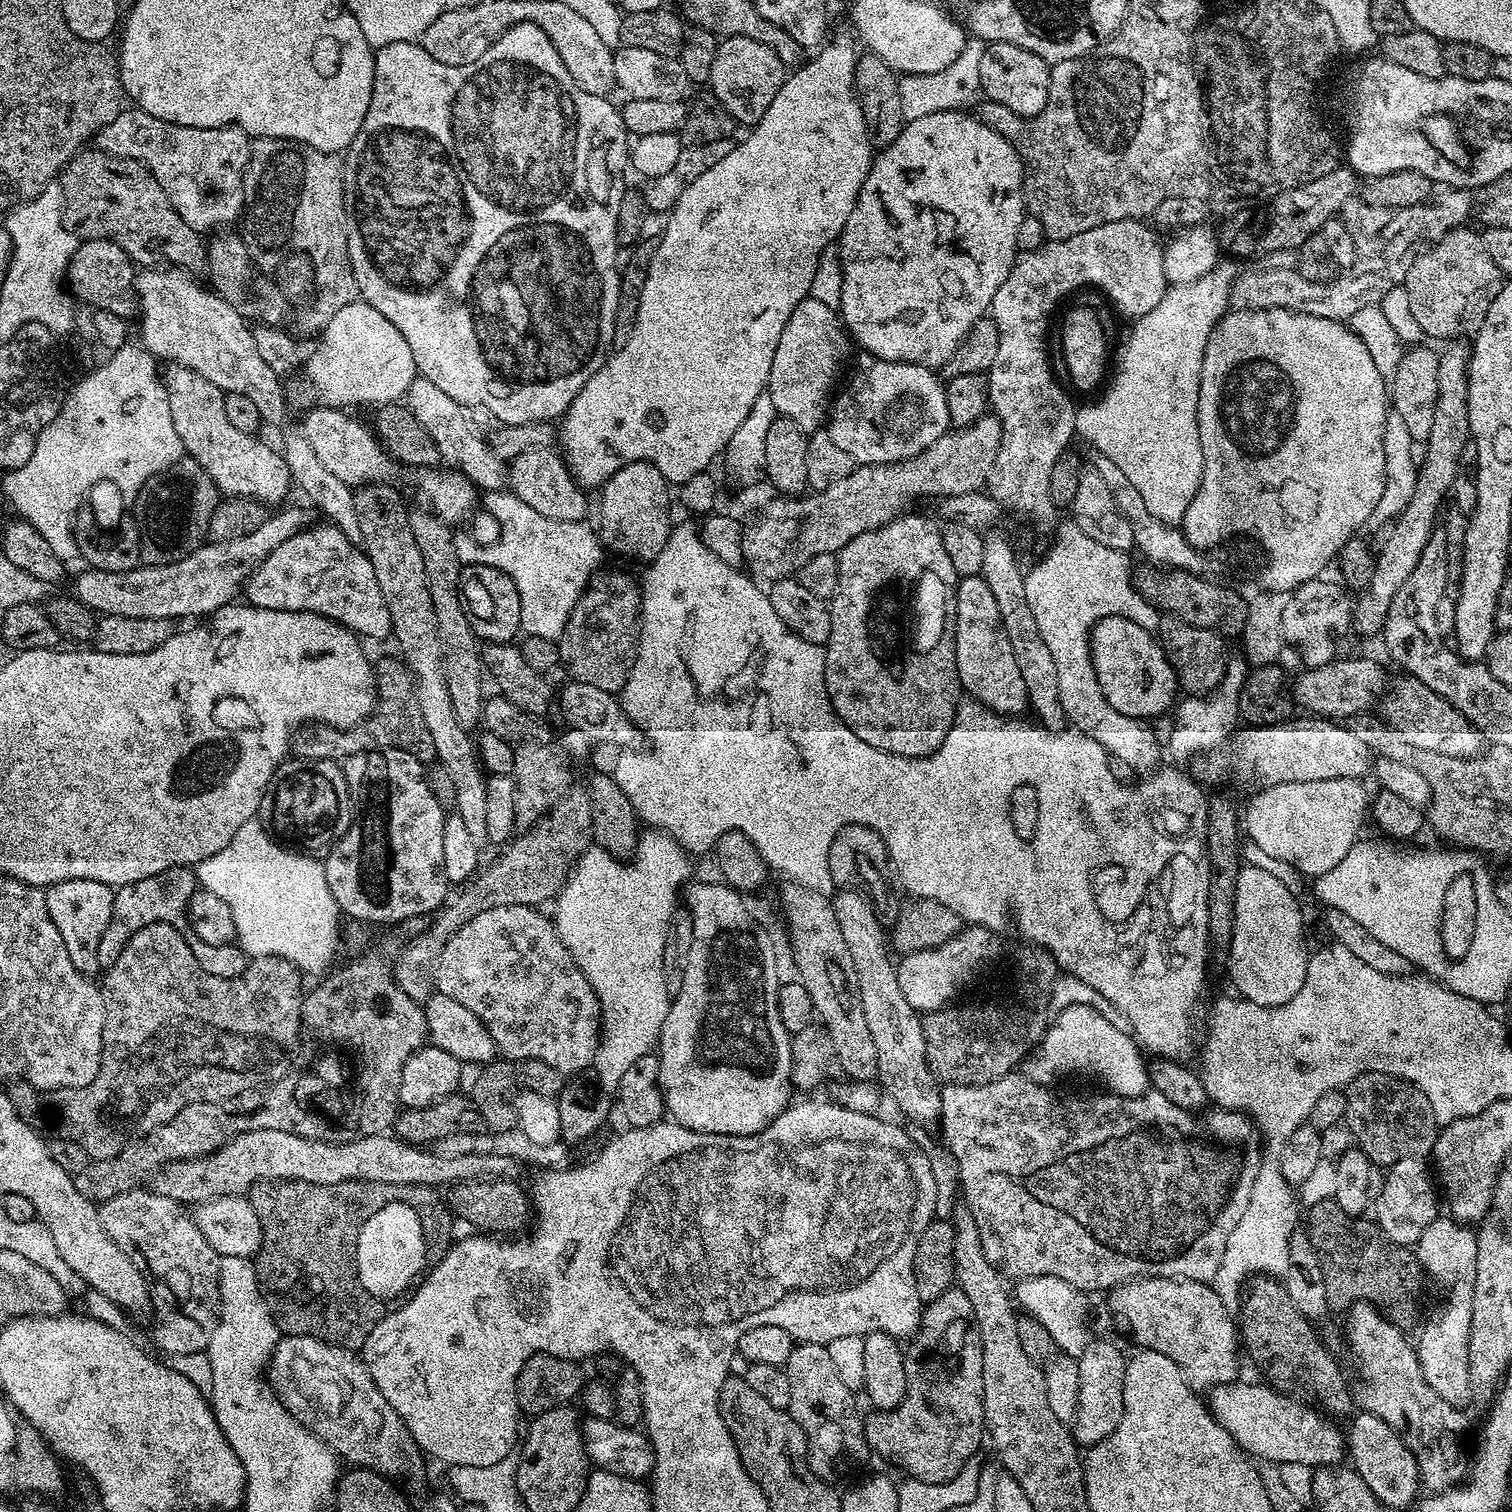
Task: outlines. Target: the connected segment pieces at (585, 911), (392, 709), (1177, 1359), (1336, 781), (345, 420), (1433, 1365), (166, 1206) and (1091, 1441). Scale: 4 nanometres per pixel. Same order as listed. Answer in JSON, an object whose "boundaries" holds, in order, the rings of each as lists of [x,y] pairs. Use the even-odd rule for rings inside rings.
{"boundaries":[[[[648,830],[645,833],[645,836],[643,833],[637,839],[636,851],[630,862],[618,860],[606,850],[595,846],[587,848],[583,857],[577,860],[575,868],[572,869],[572,875],[569,876],[568,881],[560,890],[560,895],[554,901],[554,907],[556,907],[554,923],[558,934],[562,938],[562,942],[570,950],[574,962],[582,970],[582,974],[588,979],[590,986],[596,991],[596,996],[600,1000],[600,1010],[603,1016],[602,1035],[600,1038],[600,1049],[596,1051],[594,1073],[596,1072],[597,1077],[595,1076],[595,1079],[598,1081],[599,1087],[608,1094],[615,1093],[616,1087],[622,1082],[622,1074],[626,1074],[626,1070],[630,1070],[630,1066],[634,1066],[634,1062],[638,1062],[638,1058],[649,1055],[657,1047],[660,1031],[666,1022],[666,1014],[668,1013],[668,1005],[670,1003],[668,980],[663,972],[663,946],[666,943],[667,928],[671,924],[671,918],[678,911],[678,897],[681,895],[685,885],[689,883],[690,877],[688,875],[692,872],[691,866],[688,865],[688,860],[690,860],[689,853],[685,852],[684,847],[673,836],[669,836],[667,832],[659,830]]],[[[393,656],[382,657],[380,664],[378,660],[378,707],[372,715],[363,724],[358,724],[354,728],[337,730],[325,727],[317,731],[320,732],[317,736],[297,735],[294,740],[294,752],[297,757],[340,762],[359,752],[379,752],[381,748],[397,748],[409,752],[413,758],[421,762],[436,760],[434,741],[430,738],[430,730],[425,720],[422,719],[412,673],[408,671],[403,659]]],[[[1141,1276],[1118,1284],[1107,1293],[1108,1308],[1128,1327],[1132,1340],[1141,1349],[1166,1354],[1182,1370],[1186,1382],[1197,1394],[1207,1393],[1219,1384],[1229,1384],[1237,1379],[1236,1367],[1240,1360],[1236,1357],[1238,1348],[1238,1324],[1233,1313],[1218,1298],[1211,1283],[1203,1280],[1175,1280],[1161,1276]]],[[[1326,778],[1322,782],[1298,782],[1298,788],[1290,792],[1286,792],[1286,788],[1282,792],[1280,784],[1262,788],[1251,797],[1248,809],[1242,812],[1247,839],[1249,836],[1256,843],[1262,855],[1297,868],[1304,876],[1315,878],[1326,874],[1326,870],[1334,870],[1334,866],[1338,866],[1338,862],[1342,862],[1356,841],[1361,839],[1360,827],[1364,820],[1366,824],[1366,813],[1370,808],[1370,792],[1362,785],[1360,780],[1354,778]]],[[[312,406],[304,416],[302,431],[314,449],[314,454],[318,454],[318,462],[322,462],[330,474],[336,475],[349,486],[363,486],[389,479],[388,475],[394,467],[393,461],[384,452],[373,431],[369,427],[367,429],[362,421],[355,420],[347,411]]],[[[1437,1218],[1426,1226],[1425,1232],[1414,1245],[1420,1267],[1440,1284],[1452,1284],[1444,1305],[1432,1316],[1432,1321],[1424,1328],[1416,1357],[1420,1360],[1426,1383],[1435,1388],[1443,1400],[1464,1406],[1472,1400],[1470,1390],[1470,1362],[1468,1343],[1470,1342],[1470,1314],[1474,1298],[1474,1278],[1476,1277],[1476,1234],[1471,1227],[1451,1218]]],[[[139,1187],[101,1203],[98,1211],[106,1234],[115,1242],[118,1250],[122,1250],[122,1254],[126,1254],[123,1248],[136,1246],[144,1250],[152,1268],[158,1272],[158,1276],[147,1276],[147,1282],[170,1282],[148,1286],[162,1286],[170,1292],[172,1288],[178,1292],[186,1292],[190,1282],[202,1282],[210,1288],[212,1278],[218,1278],[218,1255],[206,1242],[202,1231],[198,1230],[189,1209],[179,1200]]],[[[1092,1338],[1078,1357],[1078,1414],[1070,1431],[1080,1446],[1091,1446],[1102,1442],[1122,1422],[1122,1390],[1124,1389],[1123,1356],[1108,1340]]]]}

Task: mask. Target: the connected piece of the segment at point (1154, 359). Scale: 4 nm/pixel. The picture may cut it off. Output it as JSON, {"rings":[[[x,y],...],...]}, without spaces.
{"rings":[[[1221,262],[1217,264],[1214,270],[1210,270],[1210,274],[1205,274],[1203,278],[1198,278],[1198,282],[1182,282],[1181,284],[1173,284],[1168,287],[1166,294],[1162,294],[1162,302],[1158,302],[1158,306],[1154,306],[1154,310],[1150,310],[1150,314],[1142,314],[1135,317],[1133,324],[1136,325],[1129,330],[1128,337],[1125,338],[1124,345],[1120,348],[1120,357],[1117,360],[1115,357],[1114,371],[1103,389],[1103,392],[1105,391],[1104,397],[1101,400],[1094,401],[1093,404],[1083,405],[1081,403],[1076,409],[1075,435],[1079,439],[1081,436],[1086,443],[1093,444],[1091,447],[1095,451],[1106,454],[1106,458],[1110,458],[1110,462],[1115,462],[1126,473],[1126,478],[1130,478],[1130,483],[1136,487],[1138,494],[1142,494],[1142,499],[1146,501],[1146,510],[1150,510],[1150,514],[1154,514],[1154,518],[1158,518],[1163,524],[1179,525],[1190,506],[1192,495],[1200,489],[1200,475],[1204,469],[1204,463],[1202,462],[1202,446],[1198,438],[1196,411],[1198,410],[1198,386],[1200,385],[1200,375],[1202,374],[1202,358],[1206,354],[1206,342],[1210,342],[1210,334],[1216,329],[1216,323],[1229,311],[1228,295],[1237,275],[1238,268],[1235,268],[1232,264],[1227,264],[1227,262]]]}

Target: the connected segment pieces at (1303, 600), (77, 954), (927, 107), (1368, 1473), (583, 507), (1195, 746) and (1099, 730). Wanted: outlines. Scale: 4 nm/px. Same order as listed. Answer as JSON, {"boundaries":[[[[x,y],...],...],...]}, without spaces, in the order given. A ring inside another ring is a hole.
{"boundaries":[[[[1325,578],[1308,580],[1300,588],[1292,591],[1286,610],[1281,617],[1283,643],[1293,648],[1308,668],[1320,667],[1337,659],[1336,647],[1340,639],[1352,628],[1353,601],[1336,584]]],[[[74,878],[51,884],[44,897],[46,910],[50,910],[50,918],[54,918],[58,934],[62,934],[62,942],[66,946],[66,954],[70,954],[70,962],[74,962],[74,967],[82,975],[95,977],[95,972],[101,971],[98,942],[102,942],[102,934],[106,934],[106,926],[110,926],[110,914],[116,897],[113,885],[94,882],[90,878]]],[[[975,38],[965,39],[962,52],[944,70],[934,74],[920,74],[913,71],[910,76],[898,79],[898,102],[902,102],[905,121],[926,118],[926,114],[954,112],[963,109],[981,91],[979,71],[986,44]]],[[[1361,1416],[1354,1425],[1346,1428],[1346,1439],[1347,1459],[1351,1467],[1360,1475],[1362,1482],[1370,1486],[1370,1490],[1379,1498],[1385,1509],[1411,1509],[1417,1503],[1422,1485],[1416,1459],[1414,1454],[1410,1454],[1406,1442],[1402,1442],[1402,1438],[1393,1428],[1370,1416]]],[[[551,447],[528,449],[522,454],[518,454],[510,461],[508,468],[507,487],[512,495],[522,498],[530,510],[538,510],[546,518],[554,518],[558,522],[574,522],[575,520],[584,520],[588,512],[588,500],[585,489],[577,484],[575,476],[568,471],[568,465],[564,463],[561,453],[553,450]]],[[[1236,656],[1231,657],[1227,664],[1227,670],[1222,682],[1215,691],[1207,696],[1185,697],[1181,699],[1173,711],[1174,720],[1170,730],[1170,736],[1166,738],[1166,750],[1175,759],[1175,763],[1183,764],[1191,761],[1201,752],[1207,752],[1211,748],[1219,747],[1228,734],[1233,731],[1232,726],[1239,721],[1238,694],[1244,685],[1248,673],[1247,663]]],[[[1058,672],[1058,686],[1064,717],[1071,727],[1094,738],[1109,755],[1121,758],[1137,775],[1147,775],[1161,763],[1162,742],[1150,728],[1152,726],[1114,710],[1102,694],[1097,676],[1068,676],[1068,672]]]]}

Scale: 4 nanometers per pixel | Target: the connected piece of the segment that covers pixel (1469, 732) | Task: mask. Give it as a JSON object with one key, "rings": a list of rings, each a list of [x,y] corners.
{"rings":[[[1400,674],[1396,681],[1391,681],[1379,701],[1378,712],[1390,727],[1410,742],[1410,746],[1418,746],[1418,750],[1431,750],[1433,754],[1446,754],[1450,758],[1471,758],[1485,751],[1483,734],[1454,705],[1446,702],[1446,698],[1434,694],[1430,686],[1418,682],[1413,676]]]}

